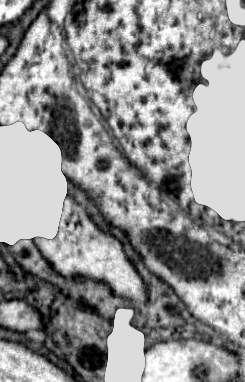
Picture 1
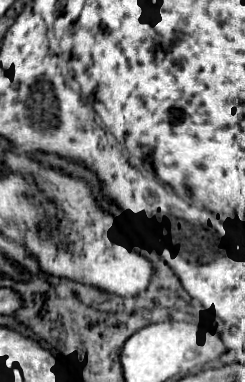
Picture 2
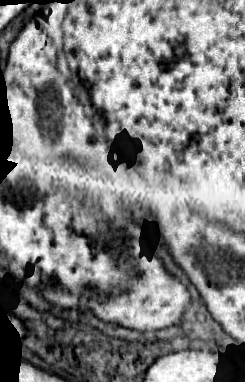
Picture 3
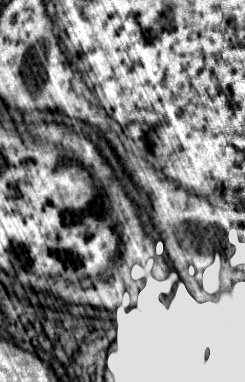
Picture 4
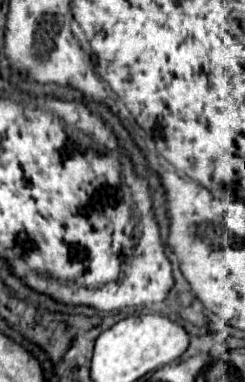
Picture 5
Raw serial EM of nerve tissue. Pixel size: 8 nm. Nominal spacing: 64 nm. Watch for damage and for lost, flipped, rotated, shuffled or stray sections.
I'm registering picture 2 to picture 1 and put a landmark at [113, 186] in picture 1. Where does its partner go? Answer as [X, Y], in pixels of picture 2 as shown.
[100, 172]

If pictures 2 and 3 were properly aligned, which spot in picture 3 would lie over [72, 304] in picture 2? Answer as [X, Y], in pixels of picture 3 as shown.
[95, 329]

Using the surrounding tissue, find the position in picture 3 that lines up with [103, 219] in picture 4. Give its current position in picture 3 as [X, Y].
[132, 249]

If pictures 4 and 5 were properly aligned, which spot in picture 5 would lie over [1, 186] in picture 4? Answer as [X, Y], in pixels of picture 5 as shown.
[7, 170]

